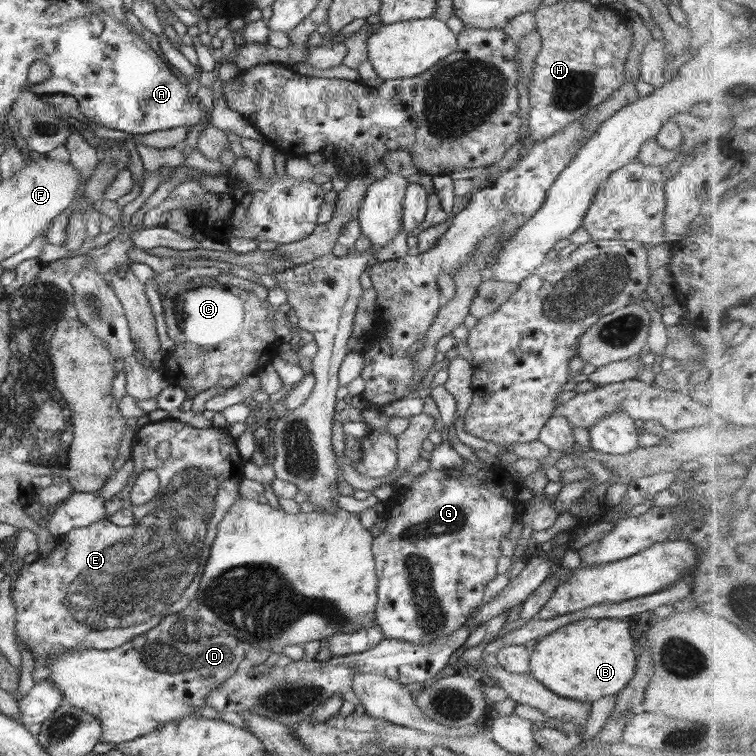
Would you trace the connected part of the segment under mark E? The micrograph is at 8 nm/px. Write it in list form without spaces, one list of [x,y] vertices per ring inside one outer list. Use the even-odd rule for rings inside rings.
[[[171,418],[164,419],[159,422],[150,422],[145,426],[140,426],[136,432],[132,444],[131,459],[134,460],[134,471],[130,482],[124,486],[122,491],[118,492],[114,498],[105,501],[105,509],[107,517],[105,520],[95,522],[90,526],[76,528],[66,533],[63,538],[55,539],[56,546],[50,552],[50,556],[46,558],[35,555],[26,560],[19,570],[18,579],[14,584],[14,591],[12,597],[14,606],[16,607],[16,622],[15,633],[17,639],[21,640],[33,652],[33,657],[36,663],[36,668],[46,667],[47,662],[55,657],[58,653],[70,649],[96,649],[108,650],[128,642],[135,636],[144,634],[147,630],[154,628],[158,623],[169,614],[176,614],[183,608],[188,607],[188,604],[195,600],[198,594],[199,582],[201,581],[202,569],[207,564],[209,558],[211,545],[218,532],[219,524],[223,521],[225,514],[229,508],[239,499],[240,481],[242,481],[242,458],[236,450],[236,442],[234,438],[228,434],[227,428],[210,426],[208,428],[196,428]],[[168,442],[171,445],[170,458],[166,461],[160,461],[156,457],[156,448],[162,443]],[[146,470],[156,472],[160,482],[160,489],[158,495],[154,500],[146,504],[134,504],[130,500],[130,489],[132,489],[132,482]]]

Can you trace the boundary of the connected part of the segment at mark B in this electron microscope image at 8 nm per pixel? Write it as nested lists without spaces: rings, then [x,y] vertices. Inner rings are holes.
[[[588,618],[562,625],[536,642],[530,668],[536,680],[566,699],[592,704],[605,696],[618,695],[635,675],[630,626],[626,620],[616,618]]]

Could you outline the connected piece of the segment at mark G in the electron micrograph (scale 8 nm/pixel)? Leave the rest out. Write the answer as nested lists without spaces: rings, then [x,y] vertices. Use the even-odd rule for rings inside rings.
[[[462,460],[462,470],[458,469],[434,469],[416,476],[412,482],[411,488],[396,487],[396,492],[392,499],[388,500],[389,514],[386,516],[387,526],[384,532],[378,537],[374,537],[372,544],[372,553],[375,559],[375,569],[377,574],[377,601],[375,606],[375,624],[378,625],[384,633],[384,638],[402,640],[406,642],[432,642],[442,636],[452,634],[458,628],[468,624],[468,621],[474,616],[476,611],[484,604],[485,590],[491,580],[497,577],[496,569],[498,559],[503,555],[500,550],[500,542],[506,538],[506,535],[512,528],[514,518],[519,518],[522,512],[520,502],[515,498],[521,485],[511,478],[506,470],[499,467],[483,469],[477,468],[474,464]]]

